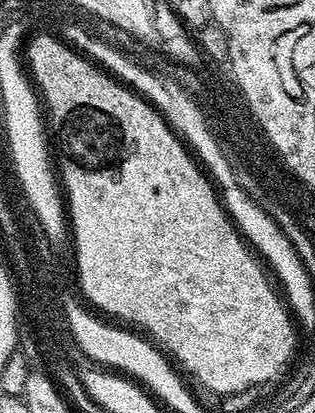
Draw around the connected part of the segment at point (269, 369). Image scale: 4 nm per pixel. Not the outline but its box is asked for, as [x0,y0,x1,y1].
[28,40,295,394]

